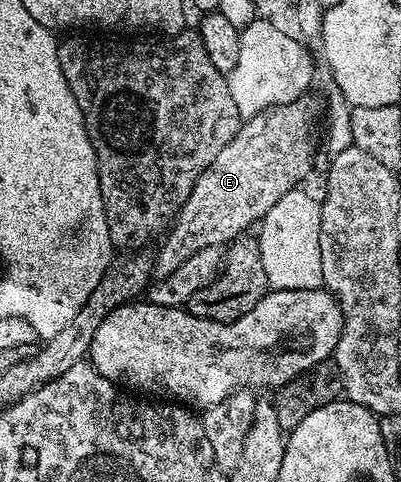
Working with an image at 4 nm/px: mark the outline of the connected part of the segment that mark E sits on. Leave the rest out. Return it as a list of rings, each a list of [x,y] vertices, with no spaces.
[[[299,100],[286,105],[274,106],[262,111],[254,118],[243,121],[236,136],[220,148],[220,156],[204,168],[204,172],[194,181],[190,195],[177,211],[178,219],[170,230],[170,235],[162,242],[158,254],[153,255],[155,279],[172,276],[188,256],[196,256],[204,248],[221,247],[231,240],[245,235],[250,225],[261,223],[270,211],[289,190],[295,189],[310,174],[310,165],[314,162],[314,146],[310,143],[310,110],[305,101]]]

